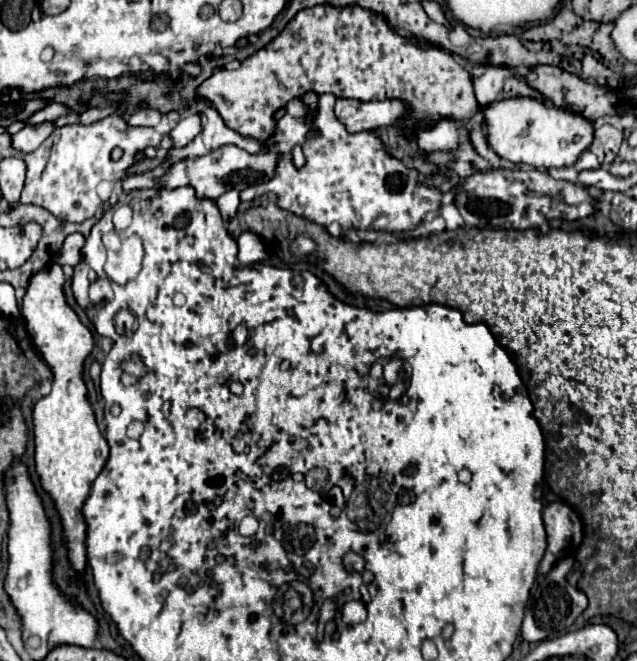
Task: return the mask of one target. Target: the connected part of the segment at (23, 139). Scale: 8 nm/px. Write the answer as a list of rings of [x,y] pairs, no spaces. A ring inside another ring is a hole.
[[[41,122],[41,124],[27,124],[23,130],[13,134],[13,148],[21,152],[33,152],[39,148],[39,144],[55,130],[53,122]]]

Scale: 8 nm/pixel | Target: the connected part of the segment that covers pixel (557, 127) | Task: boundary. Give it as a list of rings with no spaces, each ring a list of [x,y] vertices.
[[[499,100],[485,108],[487,120],[487,140],[489,146],[505,160],[529,164],[533,168],[563,168],[575,164],[583,150],[587,150],[593,142],[593,126],[583,116],[575,116],[571,112],[563,112],[561,108],[553,108],[547,104],[539,104],[539,100]]]

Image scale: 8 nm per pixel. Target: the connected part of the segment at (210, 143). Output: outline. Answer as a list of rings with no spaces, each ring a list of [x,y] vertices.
[[[213,106],[205,108],[199,116],[201,116],[201,124],[203,124],[201,136],[203,136],[203,144],[207,150],[215,150],[225,144],[235,144],[235,146],[247,150],[249,154],[257,154],[259,150],[263,150],[263,142],[257,142],[253,138],[243,138],[241,134],[227,128],[227,124],[223,122],[219,112]]]

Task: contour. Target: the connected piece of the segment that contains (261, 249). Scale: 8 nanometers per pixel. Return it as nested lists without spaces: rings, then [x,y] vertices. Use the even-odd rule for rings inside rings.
[[[253,232],[241,234],[241,236],[237,238],[237,246],[239,246],[237,260],[239,260],[239,264],[243,264],[243,266],[255,264],[255,262],[263,262],[263,260],[269,258],[263,240],[261,240],[257,234],[253,234]]]

